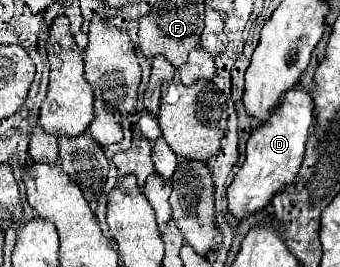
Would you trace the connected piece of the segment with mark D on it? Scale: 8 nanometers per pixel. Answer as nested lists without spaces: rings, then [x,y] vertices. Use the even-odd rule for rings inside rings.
[[[299,85],[293,91],[287,91],[281,109],[277,109],[269,121],[259,125],[249,141],[247,141],[247,159],[237,171],[233,183],[227,187],[227,209],[237,219],[247,219],[269,205],[273,195],[285,187],[289,187],[303,161],[305,143],[309,135],[309,127],[313,121],[313,101],[311,95],[301,91]]]

